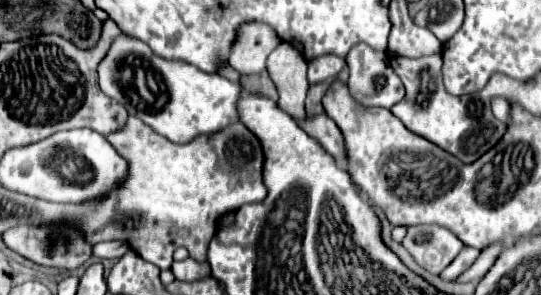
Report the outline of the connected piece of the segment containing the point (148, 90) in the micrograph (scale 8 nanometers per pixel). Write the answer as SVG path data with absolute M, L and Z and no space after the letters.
M124 34L114 40L108 56L100 62L98 76L100 76L100 88L104 90L104 94L108 94L110 98L118 100L124 108L128 108L130 116L140 118L144 124L152 126L158 134L166 136L170 142L176 142L176 144L192 142L200 134L214 134L234 122L240 122L238 100L244 92L244 86L240 82L232 82L220 74L206 74L186 62L160 58L152 54L152 50L144 42Z

